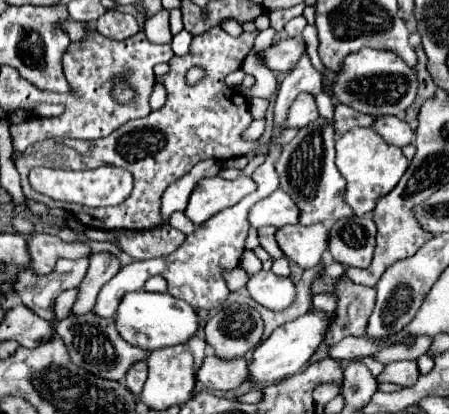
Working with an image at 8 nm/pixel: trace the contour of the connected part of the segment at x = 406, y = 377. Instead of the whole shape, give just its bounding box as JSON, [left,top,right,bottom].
[376,362,419,386]

